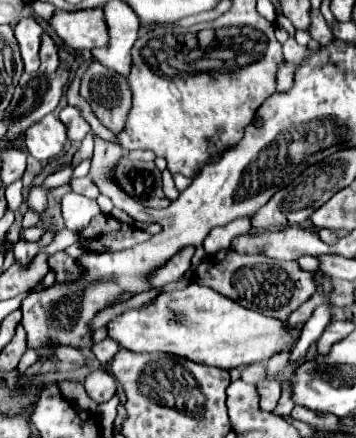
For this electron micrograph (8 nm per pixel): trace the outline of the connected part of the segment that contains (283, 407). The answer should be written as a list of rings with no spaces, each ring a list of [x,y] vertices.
[[[282,378],[280,384],[282,384],[282,396],[280,396],[280,402],[278,402],[278,406],[276,406],[276,414],[278,414],[278,416],[288,416],[290,410],[294,408],[292,392],[290,392],[290,388],[288,388],[288,380],[286,380],[286,378]]]

